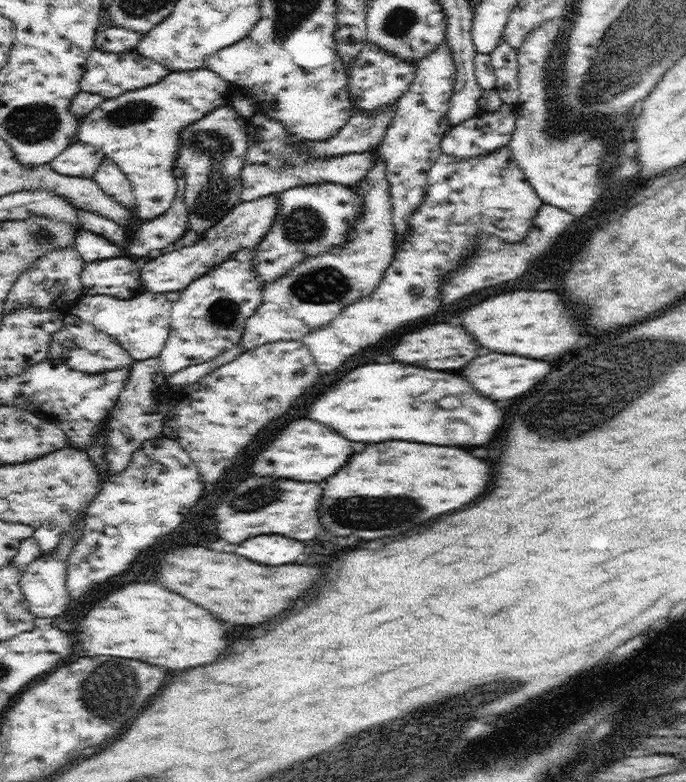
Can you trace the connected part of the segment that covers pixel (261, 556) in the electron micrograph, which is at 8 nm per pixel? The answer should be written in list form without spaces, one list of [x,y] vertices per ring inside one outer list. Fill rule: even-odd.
[[[261,534],[249,538],[247,542],[237,544],[233,552],[259,564],[279,566],[279,564],[293,562],[303,552],[303,542],[293,538],[291,540],[283,538],[281,534]]]

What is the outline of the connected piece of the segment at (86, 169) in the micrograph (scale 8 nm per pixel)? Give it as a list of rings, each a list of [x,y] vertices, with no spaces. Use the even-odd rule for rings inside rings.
[[[77,142],[75,146],[69,146],[55,162],[49,166],[65,176],[75,176],[75,178],[95,178],[99,168],[105,162],[105,152],[99,150],[97,146],[89,146],[83,142]]]

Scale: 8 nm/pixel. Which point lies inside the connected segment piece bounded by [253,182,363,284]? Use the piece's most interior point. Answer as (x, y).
(313, 219)

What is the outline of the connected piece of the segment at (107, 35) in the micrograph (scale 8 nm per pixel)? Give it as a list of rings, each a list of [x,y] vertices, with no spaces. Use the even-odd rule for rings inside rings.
[[[111,26],[111,28],[99,32],[97,50],[123,54],[123,52],[135,50],[143,42],[145,36],[147,36],[145,32],[137,32],[137,30],[123,28],[123,26]]]

